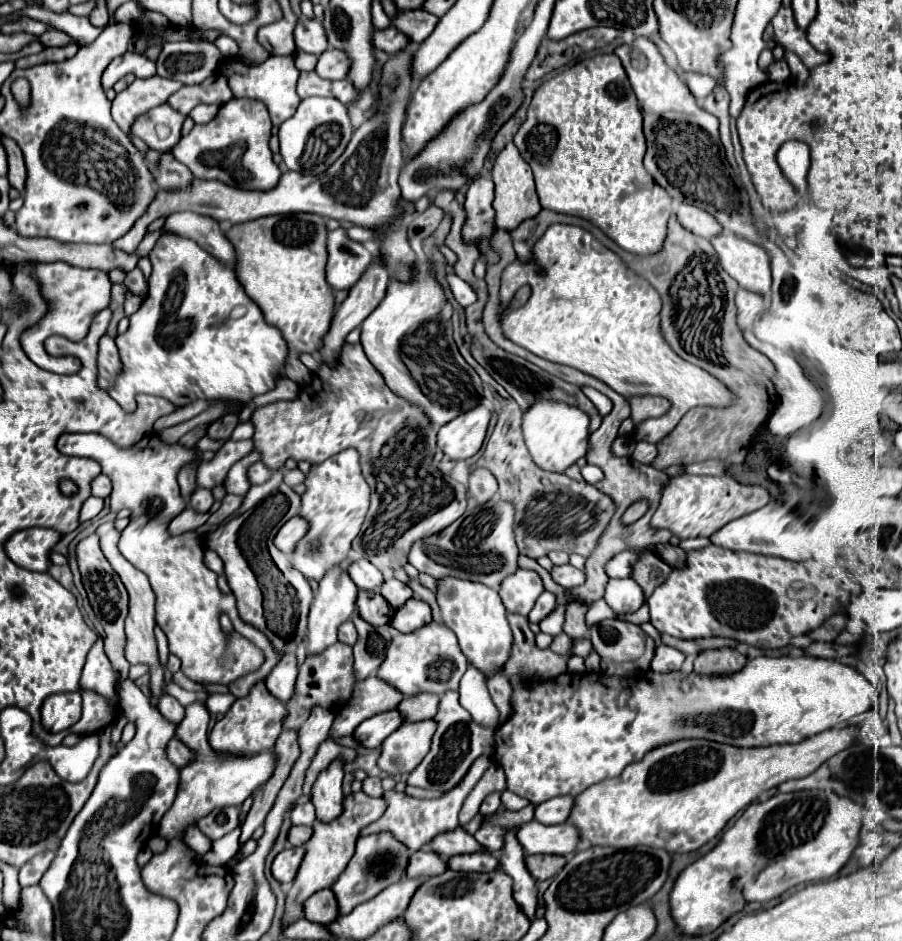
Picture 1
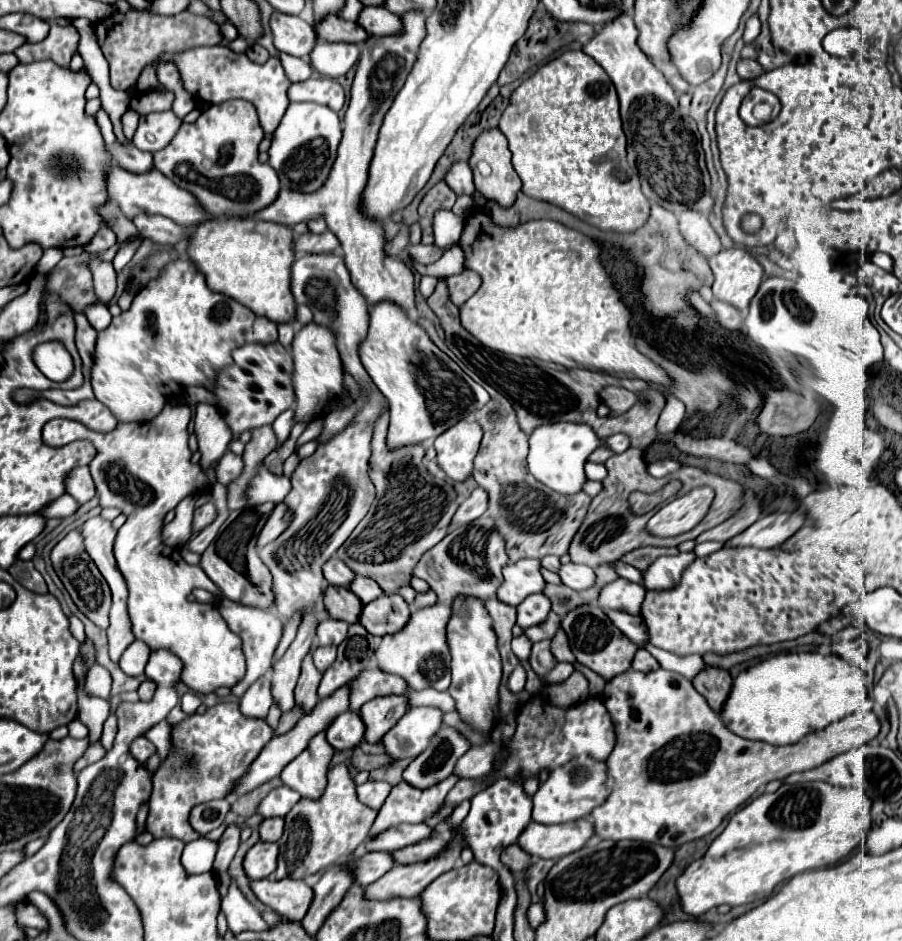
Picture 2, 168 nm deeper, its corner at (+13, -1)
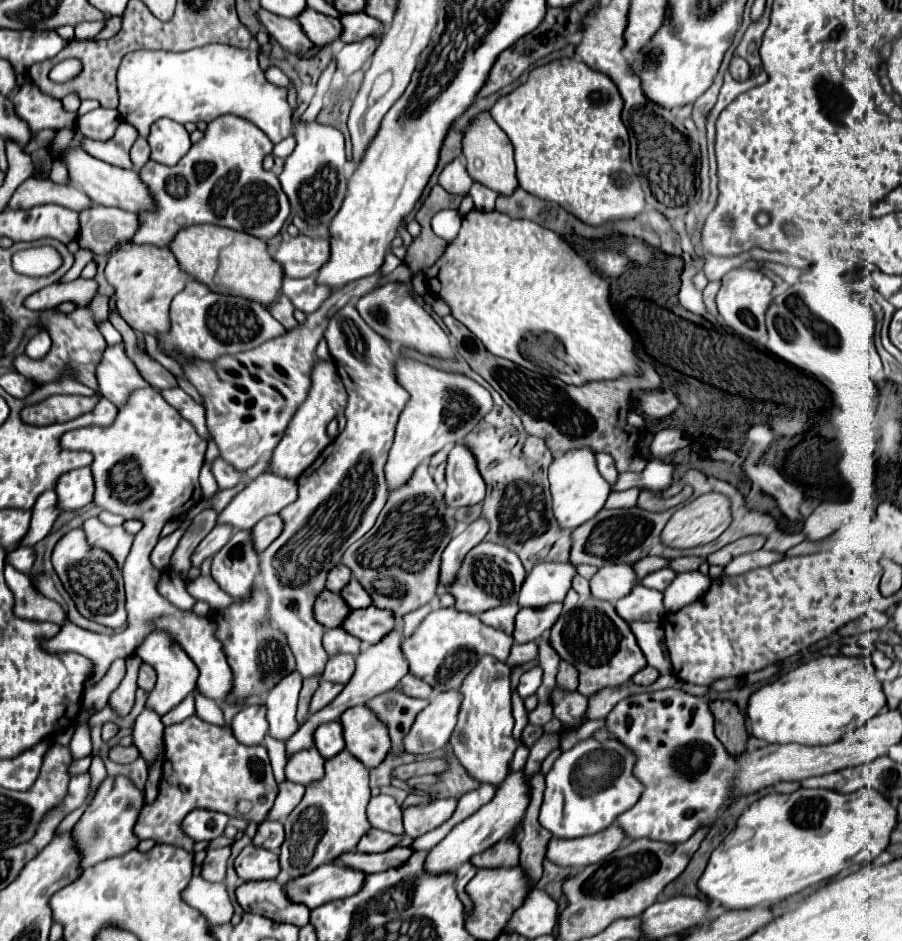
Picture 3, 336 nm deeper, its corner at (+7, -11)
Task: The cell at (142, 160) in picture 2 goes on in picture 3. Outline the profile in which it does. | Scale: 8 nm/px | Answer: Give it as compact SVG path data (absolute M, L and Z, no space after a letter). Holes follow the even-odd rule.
M120 123L114 137L108 141L94 141L94 139L82 139L82 149L86 153L90 153L92 157L106 161L110 165L116 167L124 167L130 169L132 161L130 161L130 147L136 141L136 129L128 123Z

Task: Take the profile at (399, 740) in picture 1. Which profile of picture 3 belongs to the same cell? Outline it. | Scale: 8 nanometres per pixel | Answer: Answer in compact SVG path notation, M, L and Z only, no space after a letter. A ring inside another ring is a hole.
M442 691L430 699L428 707L416 717L410 733L404 737L408 753L432 753L442 749L458 721L460 691Z

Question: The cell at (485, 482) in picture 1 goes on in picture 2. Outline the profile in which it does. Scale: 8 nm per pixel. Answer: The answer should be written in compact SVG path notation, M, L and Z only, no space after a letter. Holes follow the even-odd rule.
M474 489L470 493L470 497L454 513L452 525L468 525L468 523L472 523L476 517L480 517L486 511L486 507L488 507L488 493L484 489Z

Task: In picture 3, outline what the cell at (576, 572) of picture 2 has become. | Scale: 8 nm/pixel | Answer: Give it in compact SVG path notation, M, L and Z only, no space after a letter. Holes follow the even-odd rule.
M608 565L602 567L592 579L590 579L590 589L592 589L592 597L594 599L602 599L602 601L610 601L616 603L618 599L626 597L638 583L634 565Z

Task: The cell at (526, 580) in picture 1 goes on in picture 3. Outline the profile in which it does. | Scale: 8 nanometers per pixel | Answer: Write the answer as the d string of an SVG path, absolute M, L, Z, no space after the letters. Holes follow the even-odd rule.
M538 563L520 589L520 607L544 607L554 601L564 601L572 579L576 577L576 567L572 563Z

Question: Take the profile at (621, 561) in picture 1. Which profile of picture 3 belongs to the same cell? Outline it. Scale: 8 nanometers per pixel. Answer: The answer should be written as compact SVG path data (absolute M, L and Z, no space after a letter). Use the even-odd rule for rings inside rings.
M662 569L662 571L654 571L654 573L646 575L642 579L642 583L644 583L644 587L652 587L652 589L658 589L658 591L664 591L672 583L672 579L676 575L678 573L674 569Z

